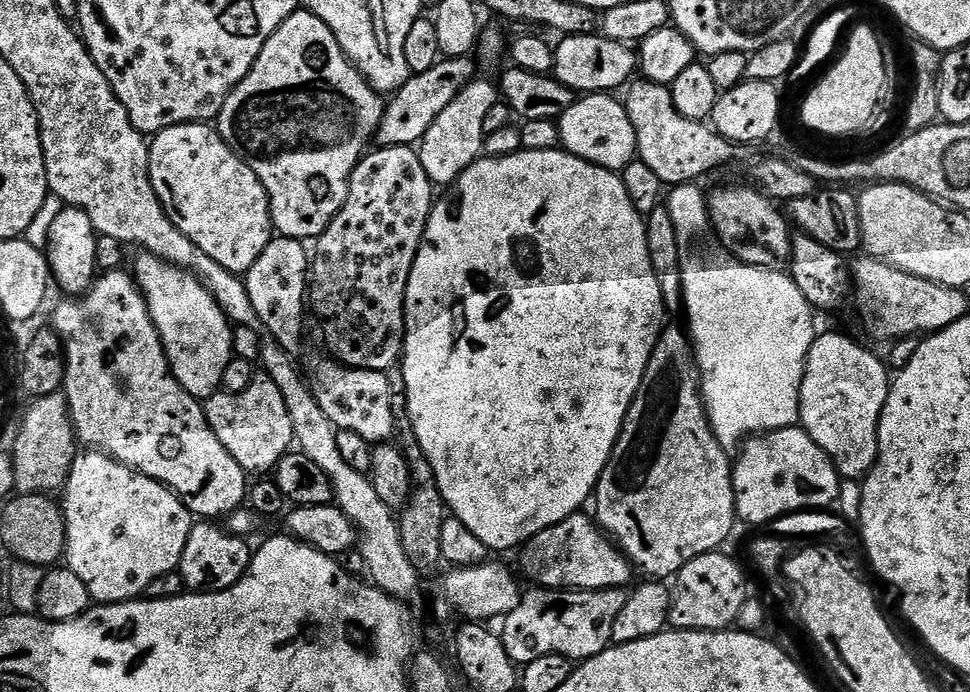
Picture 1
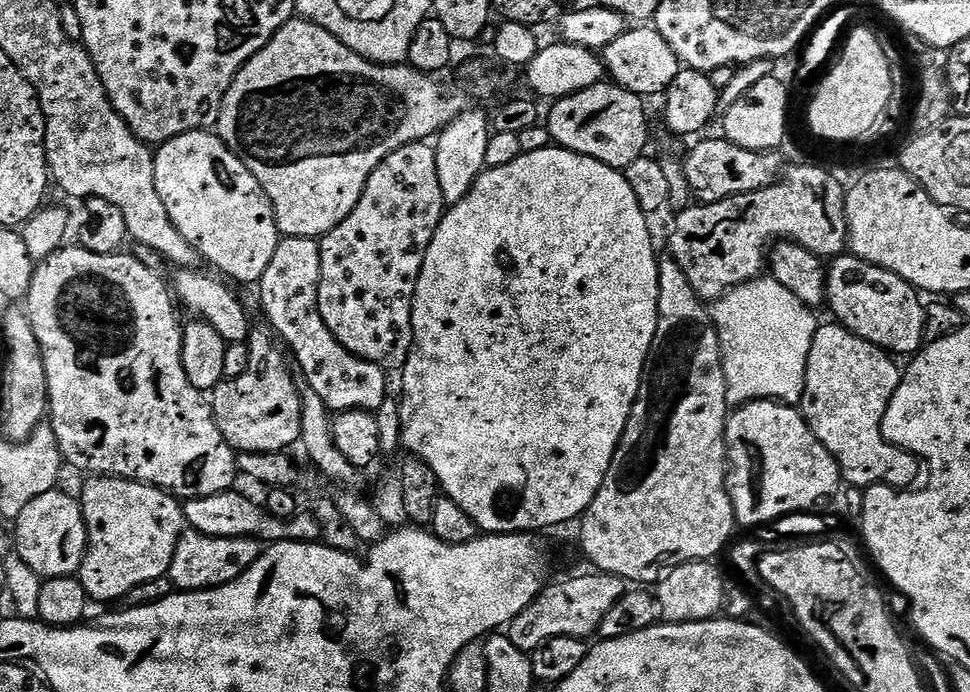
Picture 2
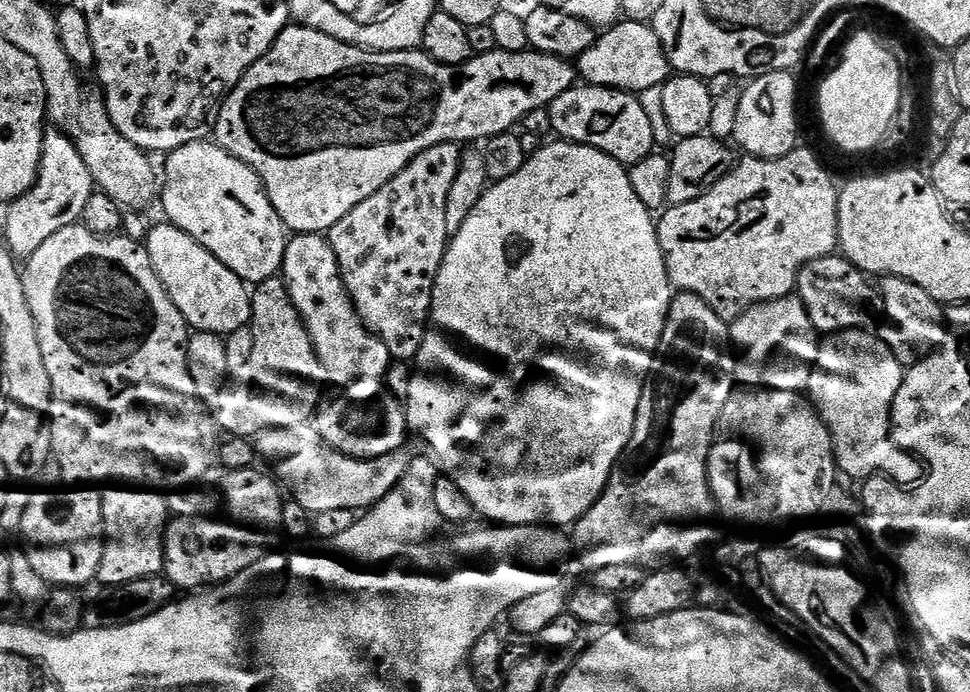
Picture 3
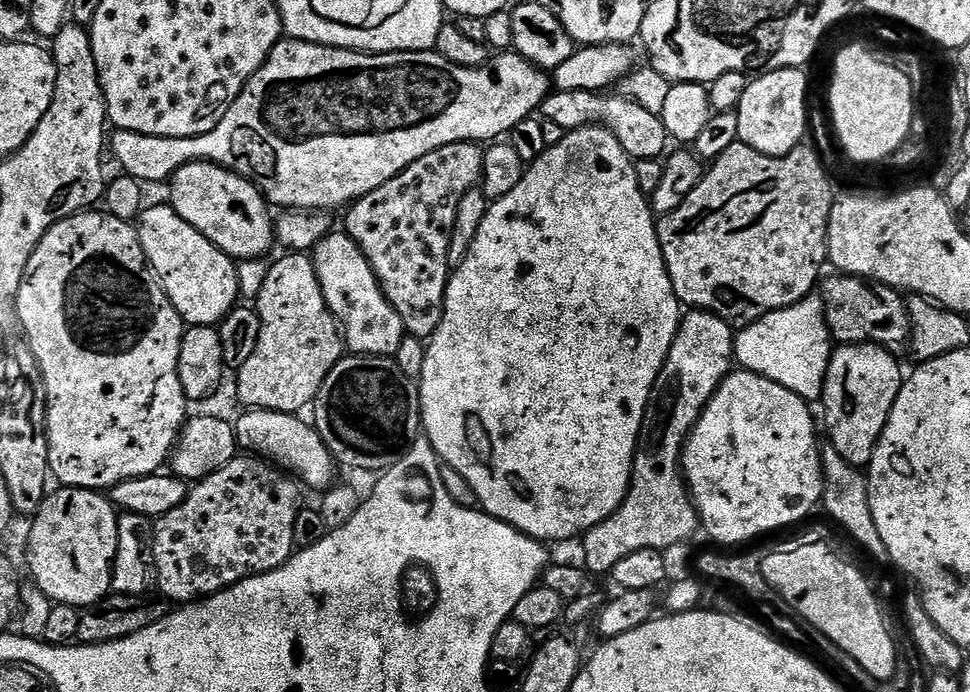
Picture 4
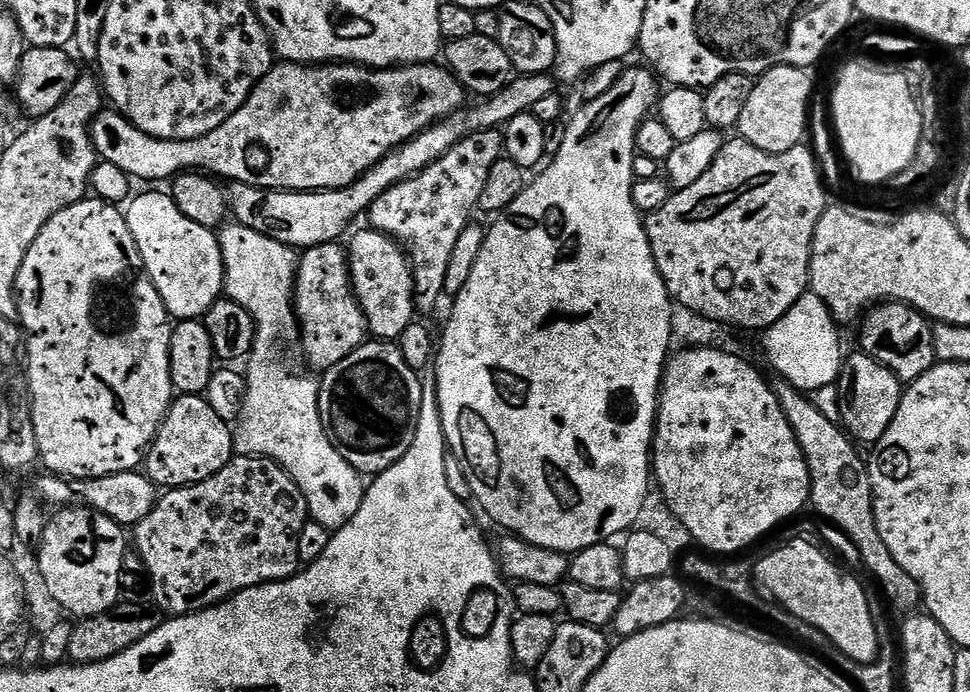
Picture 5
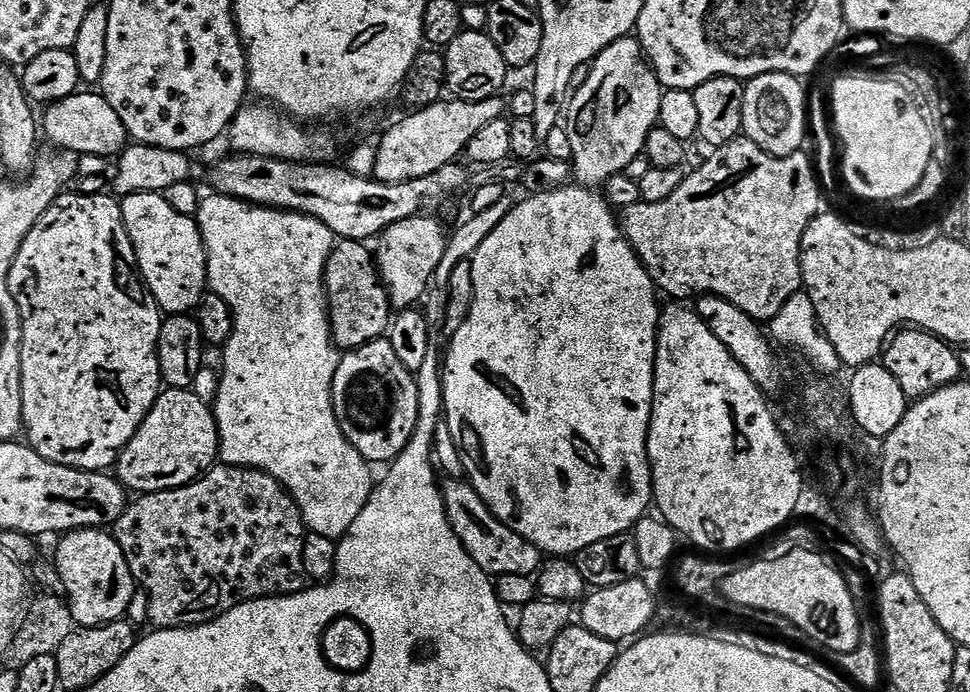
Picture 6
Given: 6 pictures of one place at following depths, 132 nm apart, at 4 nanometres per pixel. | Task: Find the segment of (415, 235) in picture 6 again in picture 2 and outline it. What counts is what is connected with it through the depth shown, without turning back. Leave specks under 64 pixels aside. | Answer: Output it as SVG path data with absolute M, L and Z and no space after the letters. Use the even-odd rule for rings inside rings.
M310 236L283 237L258 285L264 316L272 323L271 331L282 341L295 367L304 371L303 383L312 388L322 402L326 402L329 413L362 410L374 414L382 402L389 399L389 373L374 366L374 362L366 362L350 354L350 350L346 350L346 346L330 334L326 322L322 322L322 314L318 314L319 281L319 239Z

